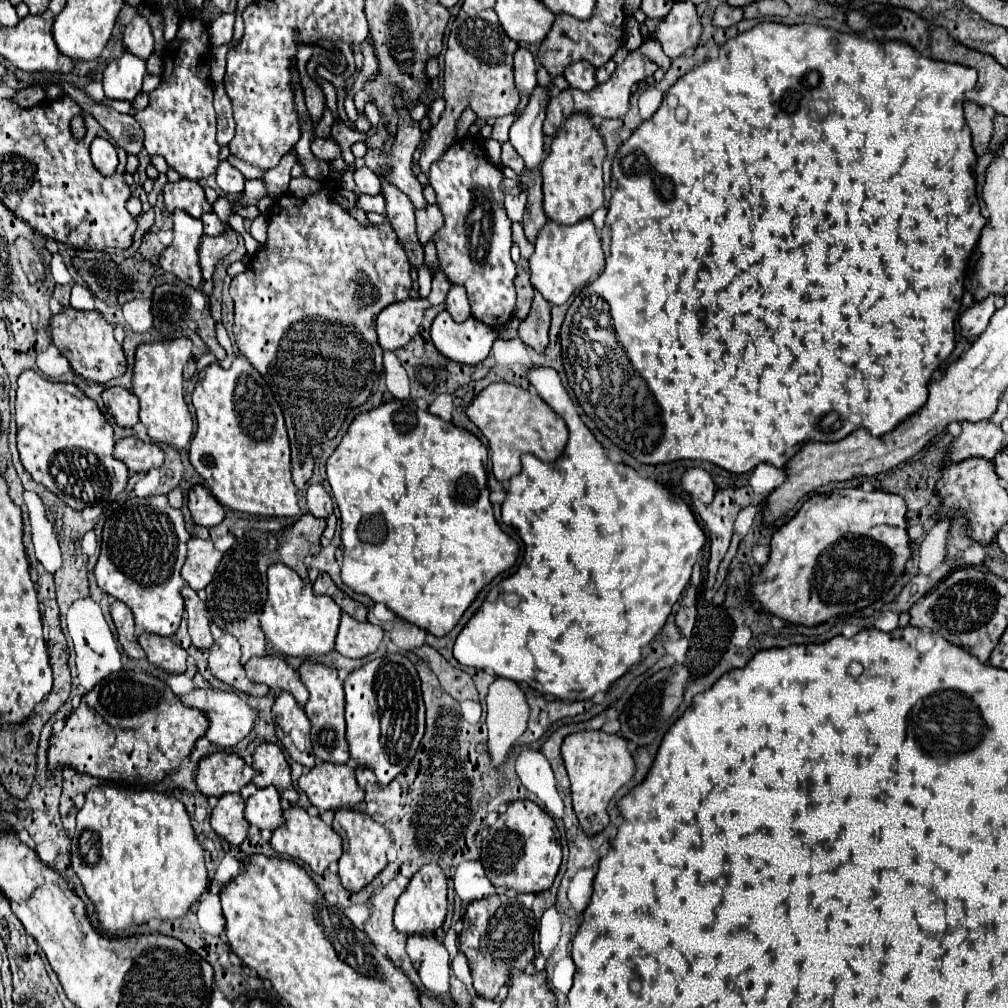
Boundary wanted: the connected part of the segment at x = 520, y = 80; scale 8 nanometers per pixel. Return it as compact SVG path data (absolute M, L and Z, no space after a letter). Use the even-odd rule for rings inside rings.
M518 48L514 56L514 76L516 76L516 88L518 92L524 92L532 96L534 88L538 86L536 80L536 66L534 56L526 48Z

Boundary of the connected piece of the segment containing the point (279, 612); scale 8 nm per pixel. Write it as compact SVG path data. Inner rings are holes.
M272 564L268 568L268 602L264 604L260 624L266 638L282 656L318 658L334 650L340 608L330 596L312 594L312 586L306 584L290 566Z

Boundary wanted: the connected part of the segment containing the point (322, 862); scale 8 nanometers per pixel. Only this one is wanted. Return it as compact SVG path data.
M294 806L294 808L284 810L284 818L286 818L284 824L274 830L272 840L270 840L270 846L278 854L302 860L316 874L322 874L332 862L338 862L338 858L342 856L342 840L332 830L332 826L328 826L320 816L310 816L306 810Z

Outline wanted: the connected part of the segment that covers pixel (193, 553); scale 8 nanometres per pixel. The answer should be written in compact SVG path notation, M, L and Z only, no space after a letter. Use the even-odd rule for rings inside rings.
M192 536L188 540L188 556L182 568L182 578L194 590L204 590L212 580L218 564L222 560L222 552L210 540L202 540Z

